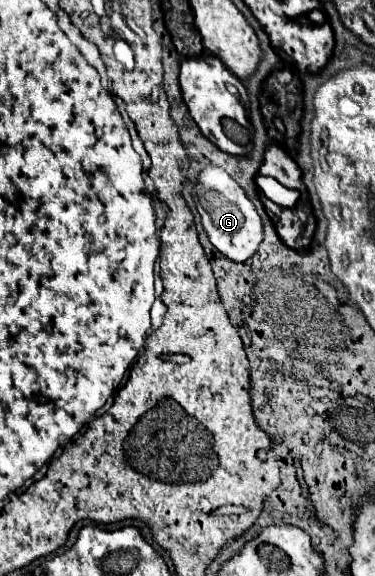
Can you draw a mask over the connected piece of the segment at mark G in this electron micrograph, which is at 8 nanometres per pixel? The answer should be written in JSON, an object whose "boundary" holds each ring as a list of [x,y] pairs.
{"boundary":[[[207,166],[201,174],[199,174],[199,184],[195,186],[193,198],[197,204],[197,212],[201,214],[201,222],[203,228],[209,236],[209,242],[229,260],[233,262],[245,262],[249,260],[261,240],[263,240],[263,224],[261,218],[253,206],[253,202],[247,198],[247,194],[243,192],[243,188],[221,168],[217,166]]]}

